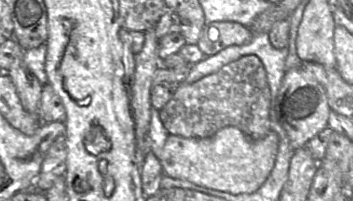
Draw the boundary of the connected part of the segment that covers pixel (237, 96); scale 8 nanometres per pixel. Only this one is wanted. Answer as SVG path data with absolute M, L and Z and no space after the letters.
M243 56L193 84L177 86L169 102L159 111L169 135L205 139L226 127L236 127L254 140L270 131L272 105L266 71L256 56Z

